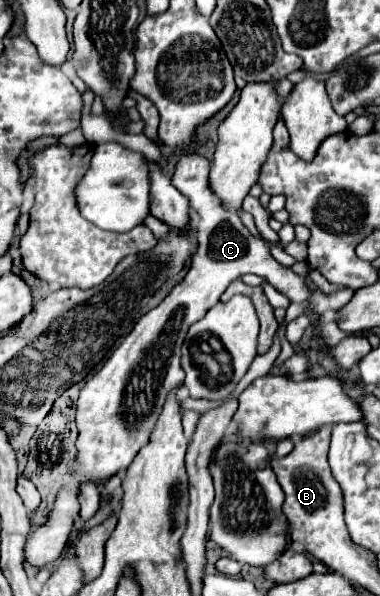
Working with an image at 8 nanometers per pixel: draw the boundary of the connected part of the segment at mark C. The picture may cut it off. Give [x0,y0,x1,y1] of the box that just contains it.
[25,153,309,567]

